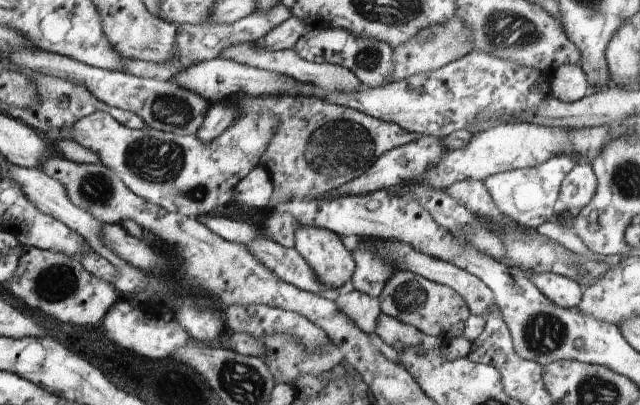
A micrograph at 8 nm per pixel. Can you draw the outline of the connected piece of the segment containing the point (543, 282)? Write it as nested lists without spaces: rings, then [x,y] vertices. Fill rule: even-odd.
[[[554,272],[534,273],[529,278],[548,301],[560,307],[576,307],[584,294],[584,288],[577,281]]]

